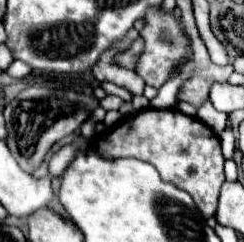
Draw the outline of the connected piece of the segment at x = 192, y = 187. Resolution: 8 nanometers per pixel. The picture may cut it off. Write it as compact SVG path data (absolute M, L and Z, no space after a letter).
M146 108L146 110L140 110L136 114L128 114L124 120L120 120L120 124L108 128L108 132L94 136L94 148L102 158L116 160L116 158L136 158L138 156L138 160L150 162L152 166L156 166L156 170L160 172L160 176L164 180L186 190L194 198L194 204L202 212L204 218L210 218L216 214L218 194L220 194L220 188L224 184L224 156L220 150L218 136L198 118L186 116L176 108L170 108L170 110Z

